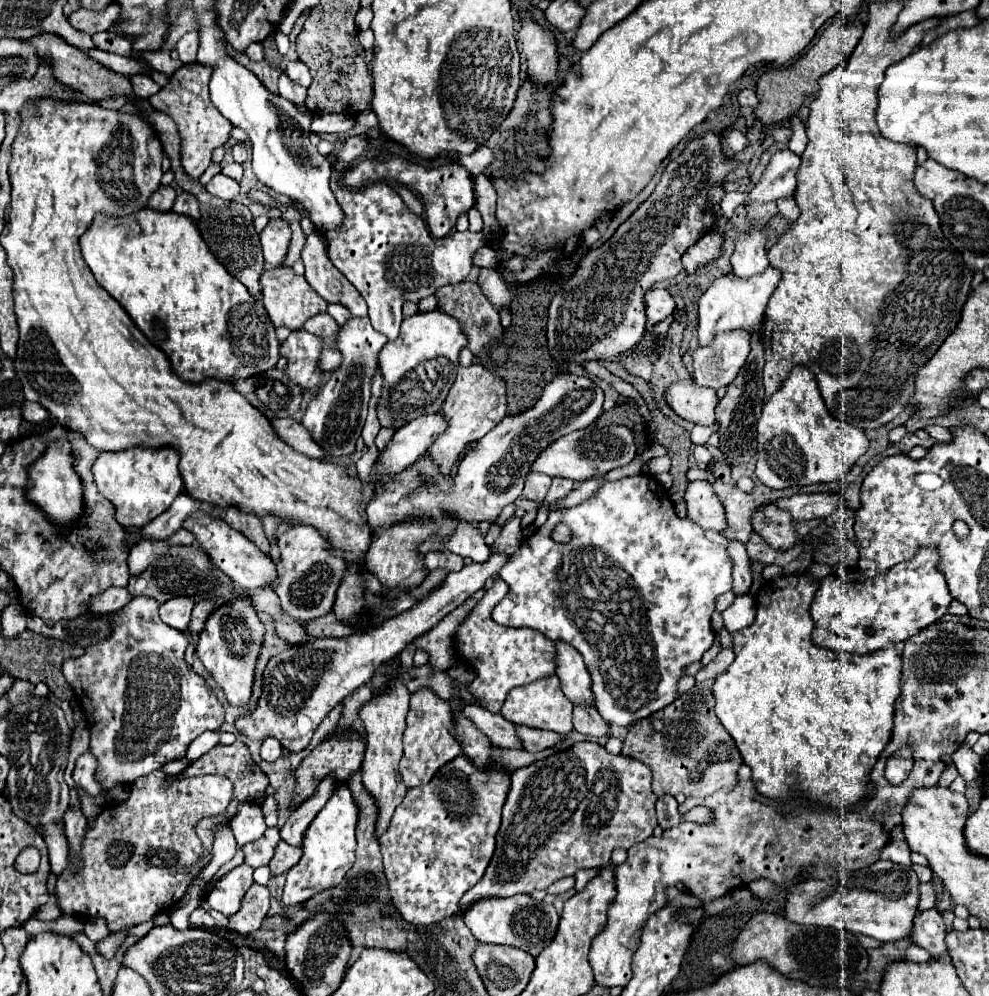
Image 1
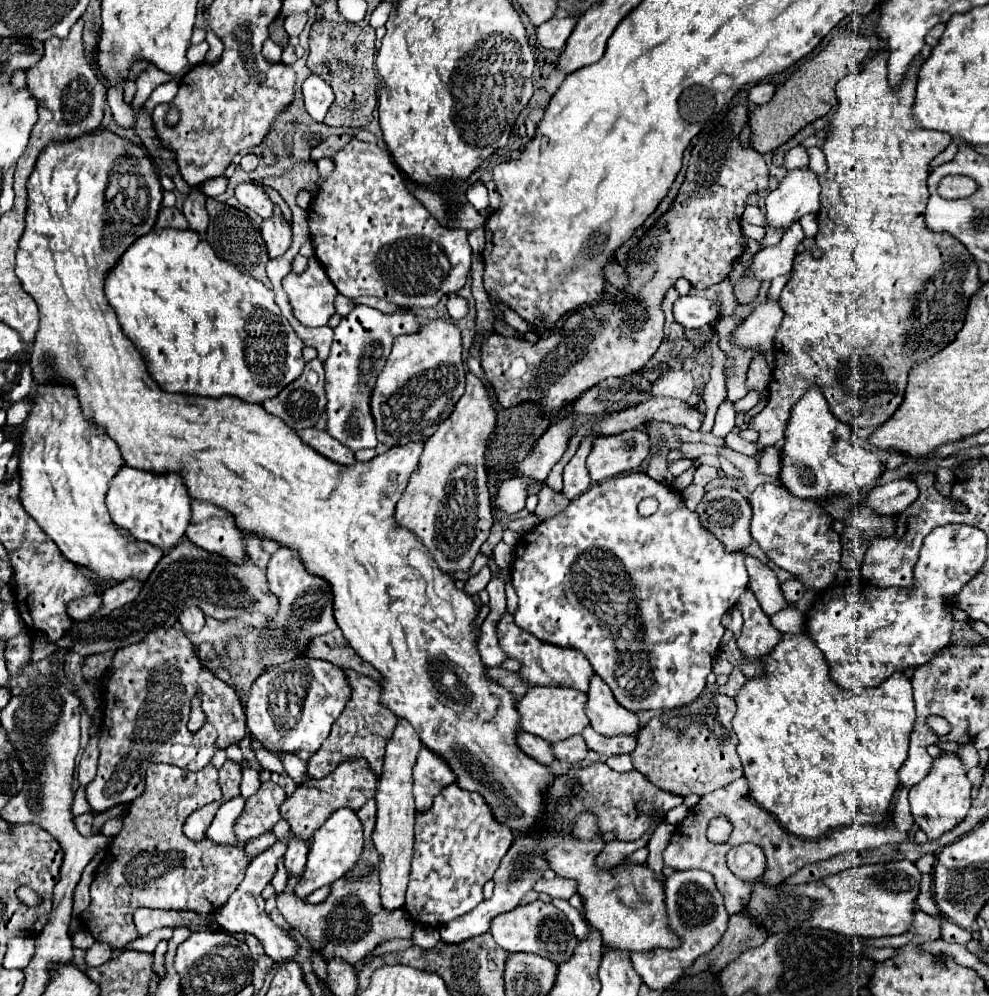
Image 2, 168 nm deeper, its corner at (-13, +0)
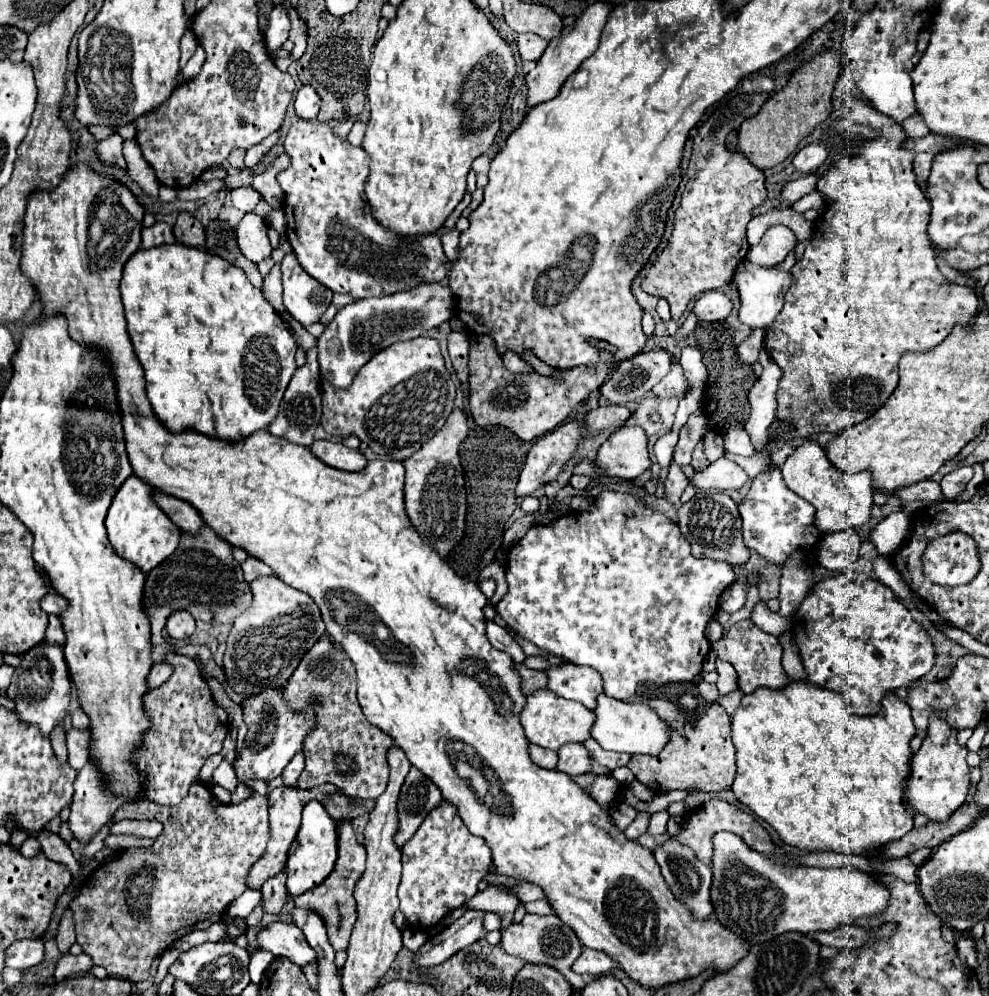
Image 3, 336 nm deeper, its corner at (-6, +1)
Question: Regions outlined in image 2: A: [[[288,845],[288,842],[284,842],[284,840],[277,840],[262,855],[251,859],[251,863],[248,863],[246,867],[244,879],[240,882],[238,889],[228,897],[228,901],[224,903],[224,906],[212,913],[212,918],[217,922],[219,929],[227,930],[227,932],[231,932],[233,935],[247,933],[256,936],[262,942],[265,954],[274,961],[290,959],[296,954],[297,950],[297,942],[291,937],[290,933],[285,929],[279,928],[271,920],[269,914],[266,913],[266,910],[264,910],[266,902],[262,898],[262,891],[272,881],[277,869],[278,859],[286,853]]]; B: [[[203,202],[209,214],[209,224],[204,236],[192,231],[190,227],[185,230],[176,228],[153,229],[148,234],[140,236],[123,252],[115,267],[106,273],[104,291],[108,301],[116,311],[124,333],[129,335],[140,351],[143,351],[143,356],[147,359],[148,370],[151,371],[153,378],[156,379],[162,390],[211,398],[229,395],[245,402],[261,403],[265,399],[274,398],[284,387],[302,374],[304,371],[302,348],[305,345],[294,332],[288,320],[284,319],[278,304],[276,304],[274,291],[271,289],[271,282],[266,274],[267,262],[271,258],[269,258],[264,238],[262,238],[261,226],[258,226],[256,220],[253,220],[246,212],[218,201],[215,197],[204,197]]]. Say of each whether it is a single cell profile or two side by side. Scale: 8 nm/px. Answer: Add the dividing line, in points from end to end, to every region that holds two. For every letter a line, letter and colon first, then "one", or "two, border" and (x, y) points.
A: one
B: two, border (204, 236), (204, 239), (221, 259), (232, 263), (242, 272), (261, 281), (270, 289)

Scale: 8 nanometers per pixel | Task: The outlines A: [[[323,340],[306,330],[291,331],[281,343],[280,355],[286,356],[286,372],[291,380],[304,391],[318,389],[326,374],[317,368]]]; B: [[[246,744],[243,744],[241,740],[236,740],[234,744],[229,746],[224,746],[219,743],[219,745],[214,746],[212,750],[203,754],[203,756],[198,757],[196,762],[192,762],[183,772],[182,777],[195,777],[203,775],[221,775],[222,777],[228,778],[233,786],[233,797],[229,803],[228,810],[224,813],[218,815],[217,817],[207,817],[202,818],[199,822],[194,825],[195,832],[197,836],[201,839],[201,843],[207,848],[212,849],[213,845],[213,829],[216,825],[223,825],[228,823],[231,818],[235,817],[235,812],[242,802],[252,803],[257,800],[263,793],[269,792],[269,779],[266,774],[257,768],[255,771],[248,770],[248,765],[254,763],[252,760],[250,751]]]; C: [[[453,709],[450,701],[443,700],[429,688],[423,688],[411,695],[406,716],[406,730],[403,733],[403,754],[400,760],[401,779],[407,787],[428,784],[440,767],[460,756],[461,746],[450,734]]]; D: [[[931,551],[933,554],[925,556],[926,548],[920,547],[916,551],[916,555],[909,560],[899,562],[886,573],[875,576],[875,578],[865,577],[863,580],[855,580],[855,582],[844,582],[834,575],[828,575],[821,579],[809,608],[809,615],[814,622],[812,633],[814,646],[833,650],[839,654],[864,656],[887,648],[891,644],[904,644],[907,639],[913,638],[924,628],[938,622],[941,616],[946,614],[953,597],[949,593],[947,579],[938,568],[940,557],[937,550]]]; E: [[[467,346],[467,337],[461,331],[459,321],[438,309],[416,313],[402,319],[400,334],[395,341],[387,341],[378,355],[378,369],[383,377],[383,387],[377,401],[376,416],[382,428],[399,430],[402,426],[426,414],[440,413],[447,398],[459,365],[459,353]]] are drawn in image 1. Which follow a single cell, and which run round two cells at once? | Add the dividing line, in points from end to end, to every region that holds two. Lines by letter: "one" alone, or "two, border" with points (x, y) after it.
A: one
B: one
C: one
D: one
E: one

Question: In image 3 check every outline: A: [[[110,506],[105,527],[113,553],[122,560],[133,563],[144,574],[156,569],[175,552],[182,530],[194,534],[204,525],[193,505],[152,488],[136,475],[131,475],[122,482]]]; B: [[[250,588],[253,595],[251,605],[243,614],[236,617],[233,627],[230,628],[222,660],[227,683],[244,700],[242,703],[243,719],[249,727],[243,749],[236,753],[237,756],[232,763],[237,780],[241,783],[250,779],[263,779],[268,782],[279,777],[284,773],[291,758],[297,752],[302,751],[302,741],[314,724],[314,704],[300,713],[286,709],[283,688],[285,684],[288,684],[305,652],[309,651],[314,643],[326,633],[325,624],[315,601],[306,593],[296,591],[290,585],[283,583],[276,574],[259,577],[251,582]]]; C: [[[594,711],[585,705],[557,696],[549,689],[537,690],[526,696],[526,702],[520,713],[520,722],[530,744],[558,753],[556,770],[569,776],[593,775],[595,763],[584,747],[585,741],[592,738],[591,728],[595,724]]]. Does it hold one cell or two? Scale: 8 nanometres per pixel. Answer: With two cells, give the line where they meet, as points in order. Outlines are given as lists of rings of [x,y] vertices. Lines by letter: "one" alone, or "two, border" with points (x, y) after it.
A: two, border (152, 488), (151, 498), (156, 506), (181, 530)
B: two, border (282, 689), (273, 688), (266, 690), (244, 700)
C: two, border (583, 744), (565, 743), (555, 751)

